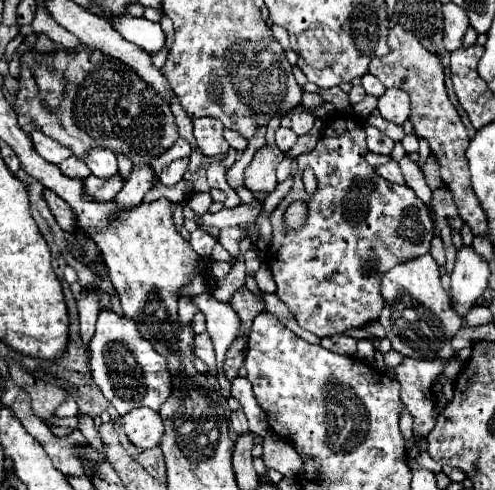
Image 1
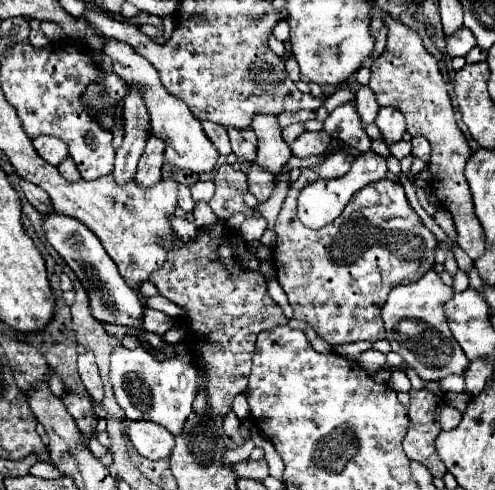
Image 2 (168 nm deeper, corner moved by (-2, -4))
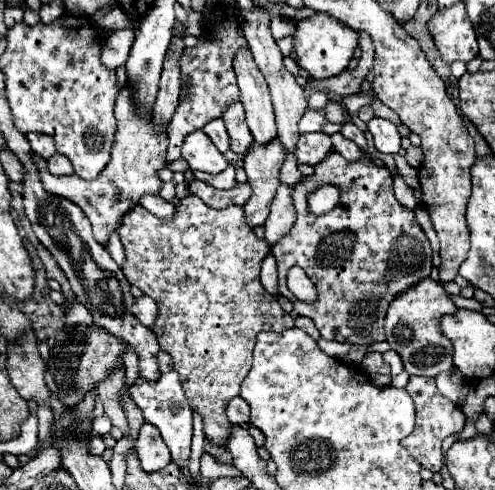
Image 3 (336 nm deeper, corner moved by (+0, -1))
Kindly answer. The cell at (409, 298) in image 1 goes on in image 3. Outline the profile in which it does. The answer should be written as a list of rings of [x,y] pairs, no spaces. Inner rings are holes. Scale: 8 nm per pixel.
[[[431,278],[421,280],[421,284],[417,284],[415,288],[409,288],[407,292],[399,294],[391,302],[387,318],[385,318],[385,334],[387,334],[387,342],[391,344],[391,350],[395,350],[401,356],[403,368],[409,374],[435,378],[437,374],[453,368],[453,358],[451,358],[453,348],[449,340],[441,336],[439,322],[441,322],[441,316],[453,314],[455,310],[457,306],[449,300],[443,284]]]

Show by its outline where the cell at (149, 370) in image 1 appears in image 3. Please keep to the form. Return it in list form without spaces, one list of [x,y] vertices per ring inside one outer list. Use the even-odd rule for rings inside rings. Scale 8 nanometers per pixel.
[[[175,370],[161,374],[161,380],[157,382],[149,382],[143,378],[137,378],[135,386],[131,386],[131,398],[135,400],[135,404],[141,408],[145,420],[153,426],[157,426],[157,430],[161,432],[165,444],[171,450],[173,462],[181,468],[187,470],[189,466],[189,454],[191,454],[191,436],[193,436],[193,410],[189,408],[179,376]]]

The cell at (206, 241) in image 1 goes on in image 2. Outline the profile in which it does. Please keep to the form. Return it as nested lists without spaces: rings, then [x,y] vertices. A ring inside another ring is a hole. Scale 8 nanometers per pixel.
[[[173,215],[171,225],[173,225],[173,229],[177,231],[177,235],[179,235],[181,239],[185,239],[185,241],[197,239],[197,235],[199,235],[199,227],[197,227],[195,223],[189,223],[187,219],[181,219],[181,217],[175,217],[175,215]]]

